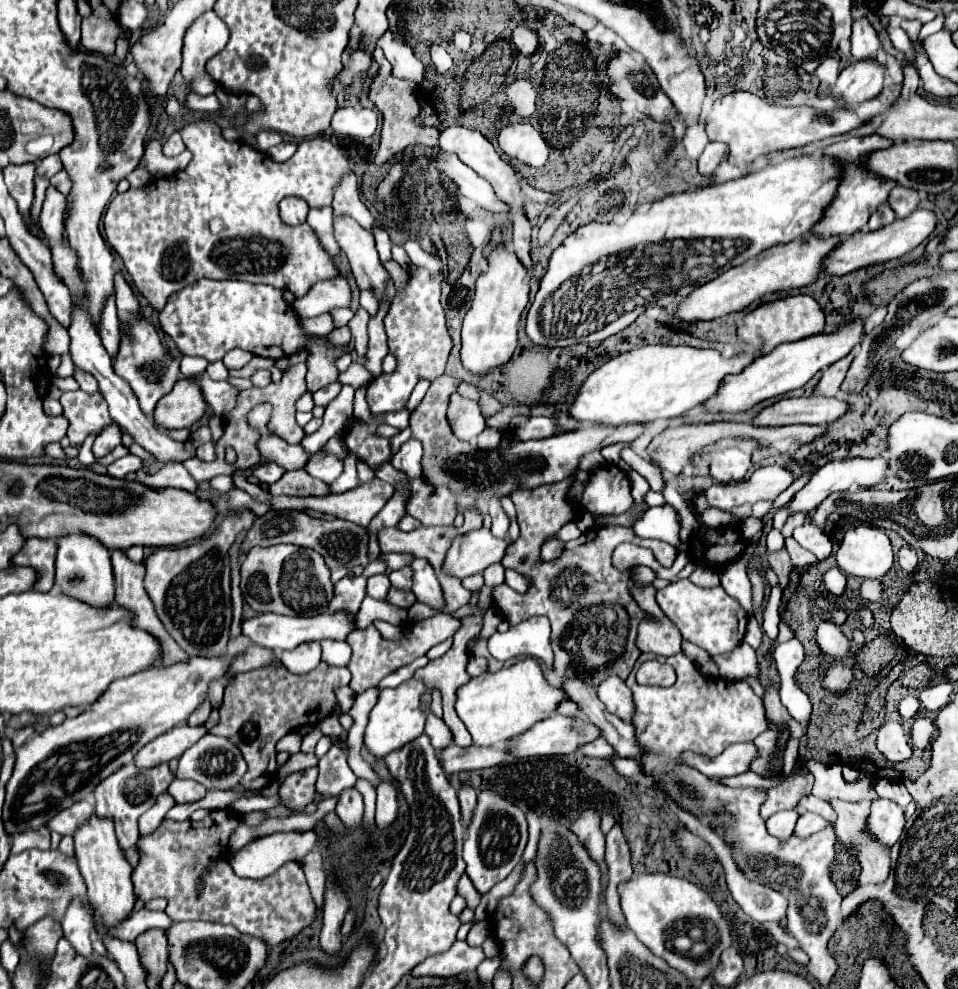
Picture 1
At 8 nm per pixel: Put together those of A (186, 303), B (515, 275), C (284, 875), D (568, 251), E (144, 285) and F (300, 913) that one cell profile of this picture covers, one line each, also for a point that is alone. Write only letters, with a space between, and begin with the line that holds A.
A
B
C F
D
E

